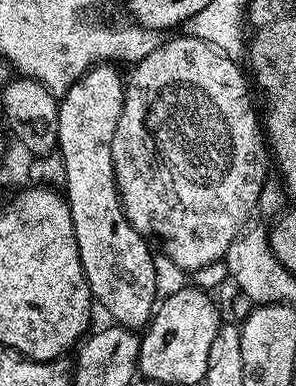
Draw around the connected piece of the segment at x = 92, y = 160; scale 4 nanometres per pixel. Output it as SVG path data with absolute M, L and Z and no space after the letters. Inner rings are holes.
M105 62L93 66L86 75L78 82L74 82L74 86L70 86L70 90L66 95L59 97L58 103L58 138L56 139L56 147L58 155L62 163L66 166L66 182L62 186L66 193L66 199L70 206L70 214L74 222L74 238L78 238L78 254L82 258L82 270L86 274L86 282L92 291L92 299L97 305L100 304L113 316L115 323L122 328L131 328L133 330L143 330L148 327L148 321L152 319L152 313L158 303L158 295L156 296L156 264L152 261L152 252L148 249L149 241L140 235L138 230L134 230L134 226L126 218L124 207L120 201L120 191L116 188L116 175L114 174L114 158L112 157L112 139L114 138L114 130L118 126L118 118L122 114L122 106L124 105L124 86L125 77L120 77L120 72L115 63Z

